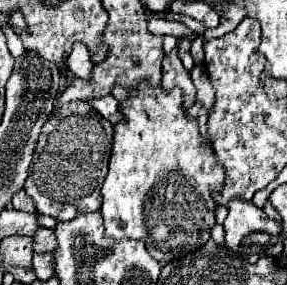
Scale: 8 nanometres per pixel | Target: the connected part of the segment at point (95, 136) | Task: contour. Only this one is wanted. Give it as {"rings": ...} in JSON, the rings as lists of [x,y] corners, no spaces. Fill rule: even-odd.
{"rings":[[[85,101],[65,105],[45,121],[23,187],[33,199],[37,213],[59,221],[71,221],[81,213],[101,209],[99,189],[107,175],[111,137],[113,125],[99,117]]]}

